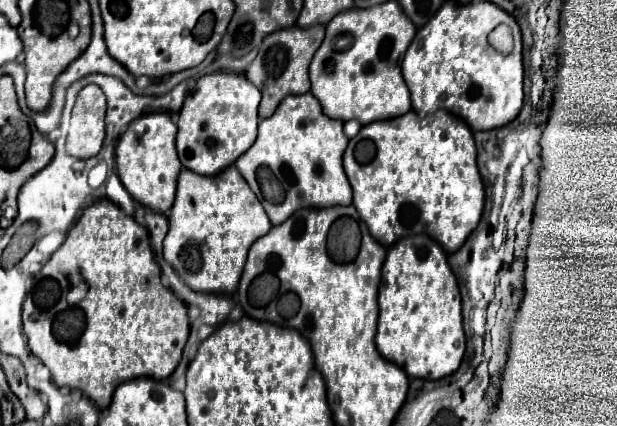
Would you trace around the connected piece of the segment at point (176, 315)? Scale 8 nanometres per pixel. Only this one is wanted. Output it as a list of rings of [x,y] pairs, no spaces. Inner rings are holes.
[[[98,199],[84,209],[66,241],[34,277],[34,287],[24,301],[22,321],[28,349],[50,369],[52,381],[58,387],[80,389],[100,409],[110,405],[114,389],[124,381],[136,377],[168,379],[180,363],[190,333],[186,305],[160,281],[160,267],[154,261],[146,227],[108,199]],[[80,283],[86,283],[88,291],[80,303],[70,305],[66,293]]]

